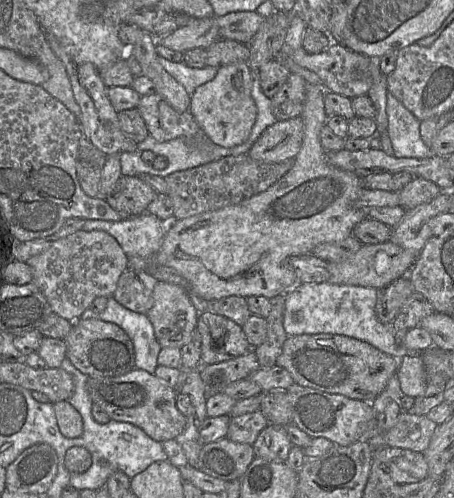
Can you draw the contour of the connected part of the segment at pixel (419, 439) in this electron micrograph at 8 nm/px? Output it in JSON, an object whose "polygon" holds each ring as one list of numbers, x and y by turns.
{"polygon":[[402,411,396,424,384,435,384,445,424,452,432,439,437,424,426,415]]}

